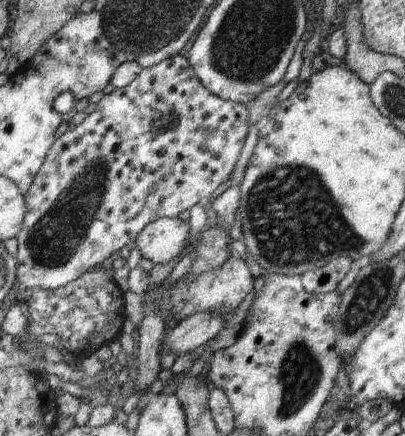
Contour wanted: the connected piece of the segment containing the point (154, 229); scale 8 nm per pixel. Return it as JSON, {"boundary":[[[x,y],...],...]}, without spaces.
{"boundary":[[[179,216],[173,218],[160,218],[150,222],[135,239],[137,248],[143,257],[158,263],[168,263],[182,255],[182,251],[191,248],[188,235],[188,223]]]}

